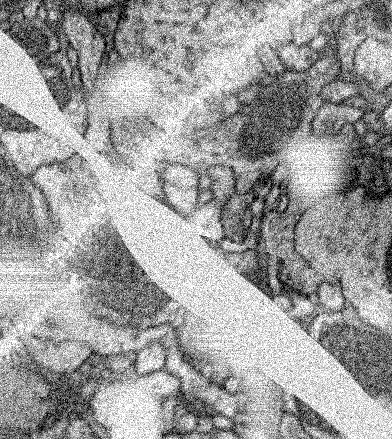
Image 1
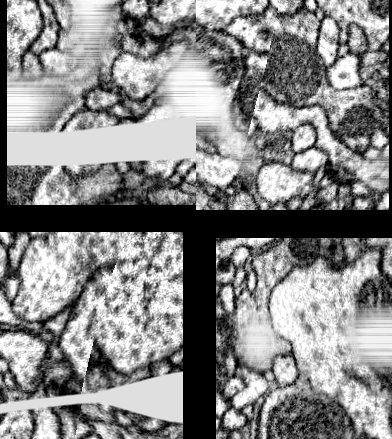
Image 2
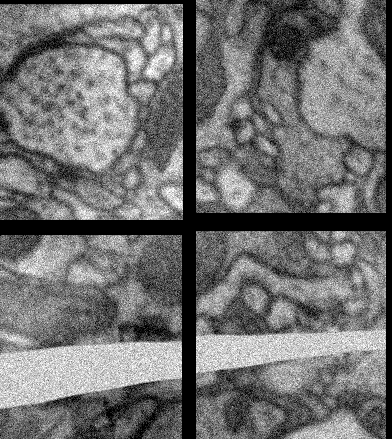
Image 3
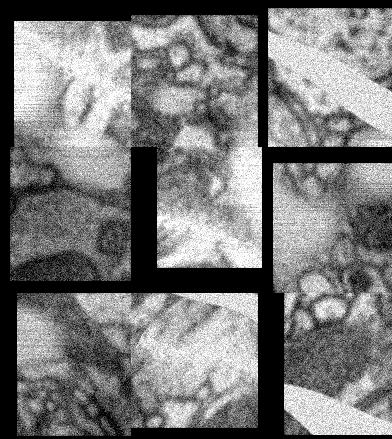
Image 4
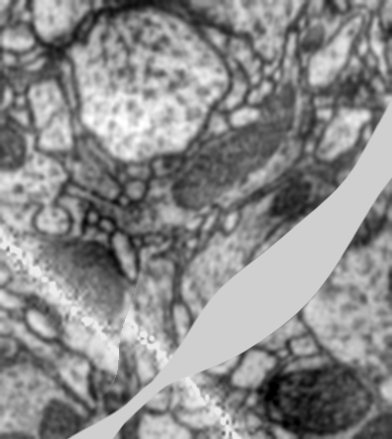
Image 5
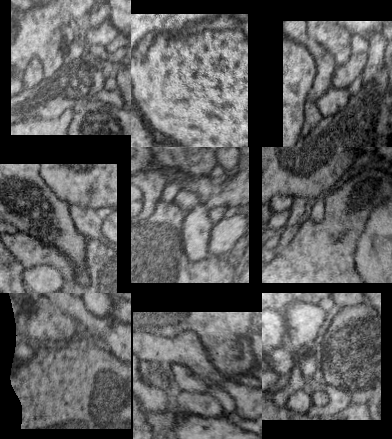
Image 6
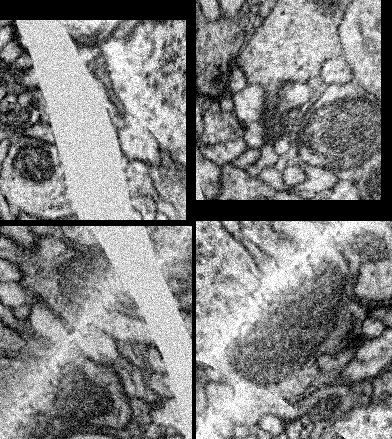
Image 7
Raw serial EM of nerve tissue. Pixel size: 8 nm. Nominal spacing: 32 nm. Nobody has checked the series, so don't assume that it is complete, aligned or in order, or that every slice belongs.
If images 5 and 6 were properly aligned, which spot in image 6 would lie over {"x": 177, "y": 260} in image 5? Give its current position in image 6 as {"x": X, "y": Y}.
{"x": 236, "y": 262}

